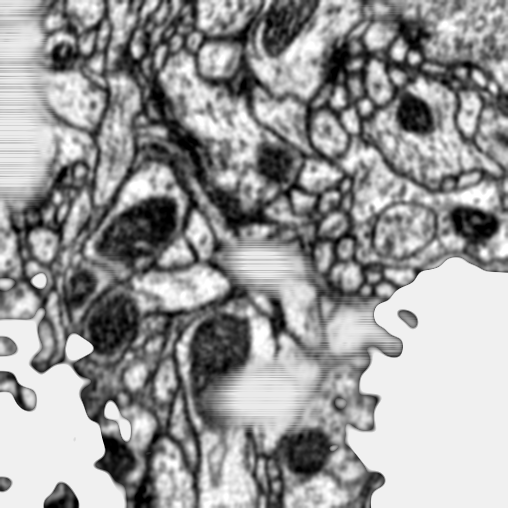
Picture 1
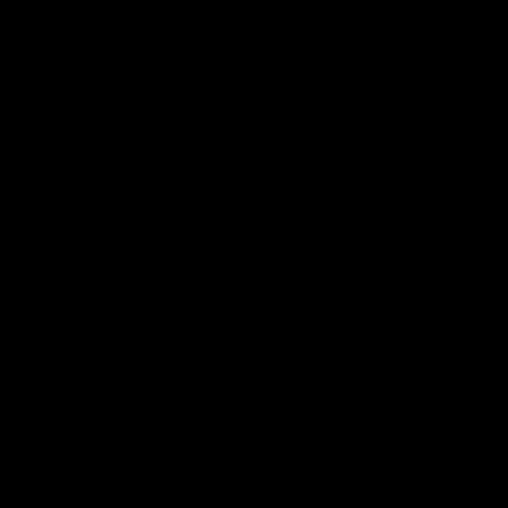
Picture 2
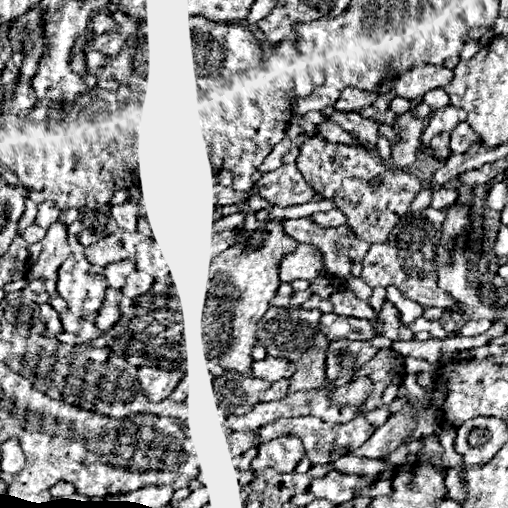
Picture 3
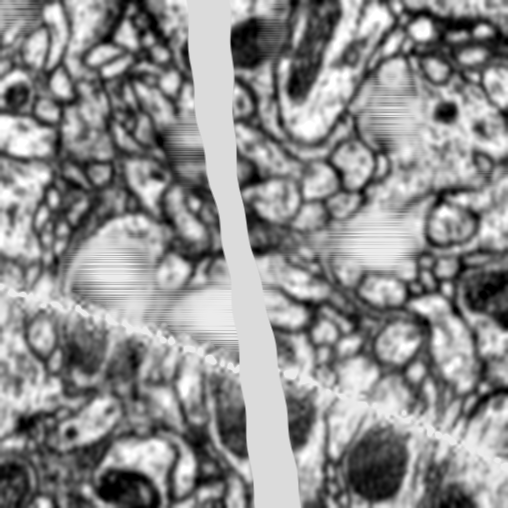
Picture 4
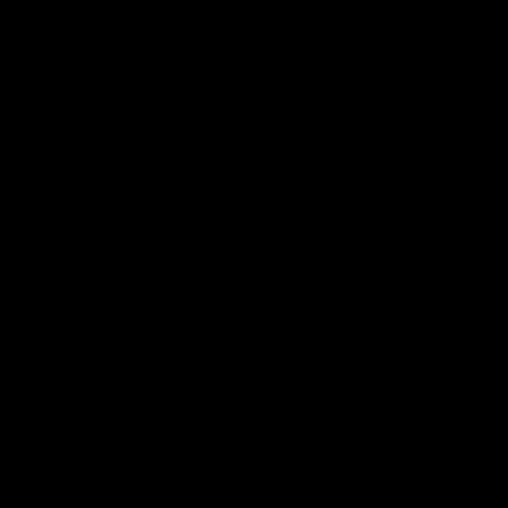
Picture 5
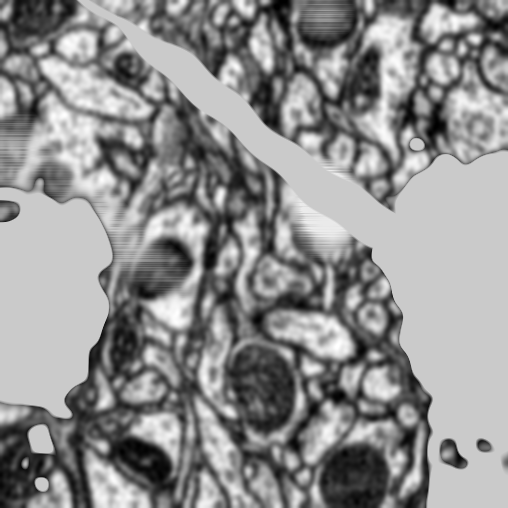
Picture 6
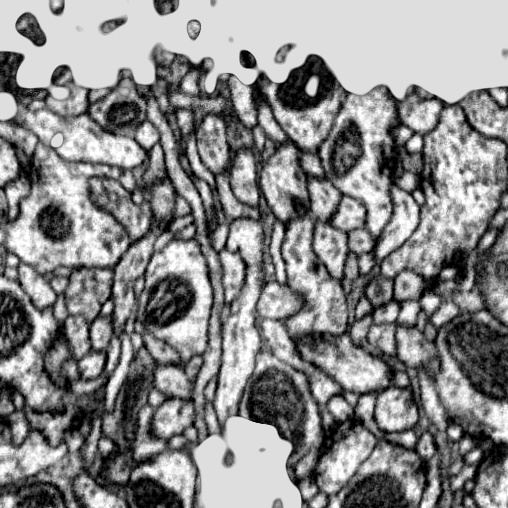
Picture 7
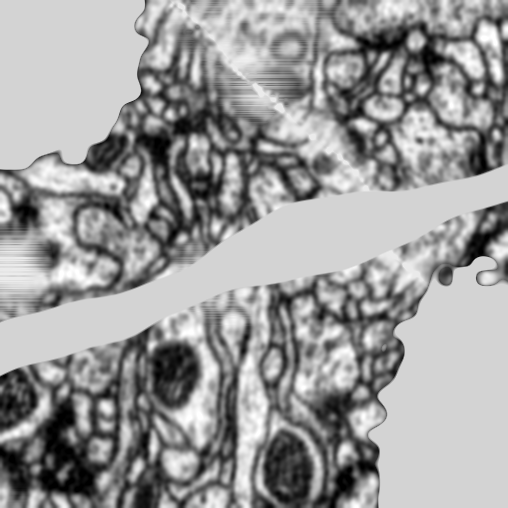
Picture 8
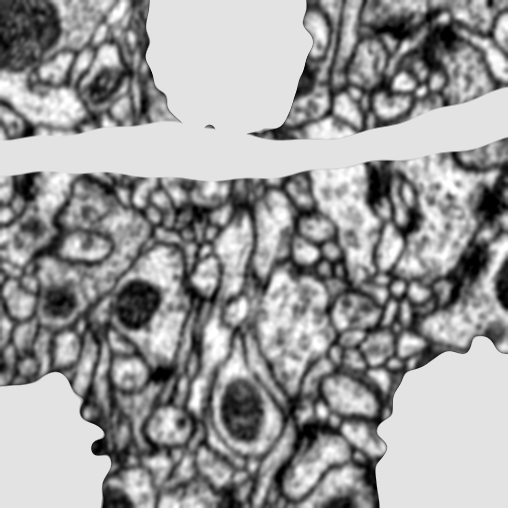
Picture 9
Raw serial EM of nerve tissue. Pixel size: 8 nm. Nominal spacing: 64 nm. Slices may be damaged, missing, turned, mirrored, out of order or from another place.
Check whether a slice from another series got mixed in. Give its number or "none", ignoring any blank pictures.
3

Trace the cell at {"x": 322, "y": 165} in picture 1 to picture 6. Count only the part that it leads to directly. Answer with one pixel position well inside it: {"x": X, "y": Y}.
{"x": 372, "y": 162}

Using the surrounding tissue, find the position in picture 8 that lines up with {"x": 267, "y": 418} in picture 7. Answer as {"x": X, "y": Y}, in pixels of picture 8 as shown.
{"x": 283, "y": 484}

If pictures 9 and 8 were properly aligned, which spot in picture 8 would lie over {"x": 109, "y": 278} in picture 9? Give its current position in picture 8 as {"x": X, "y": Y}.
{"x": 134, "y": 343}

